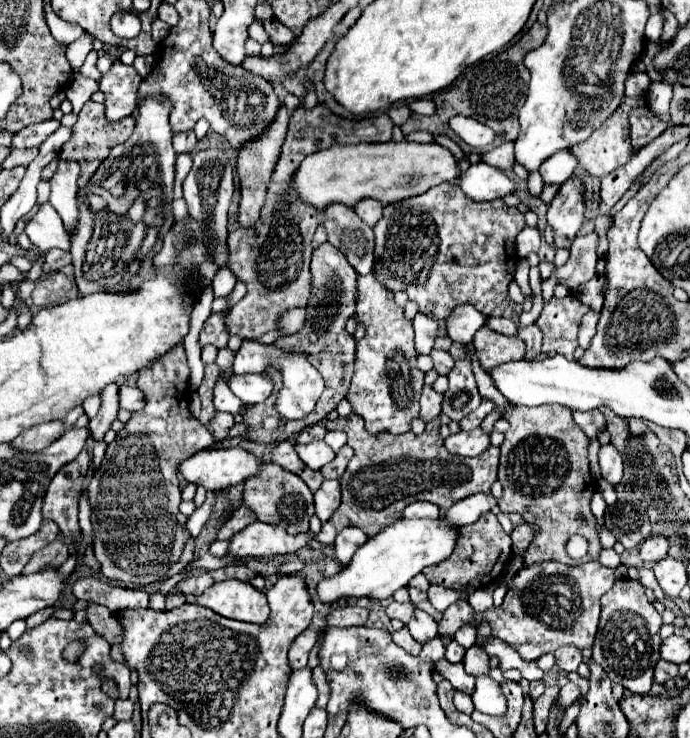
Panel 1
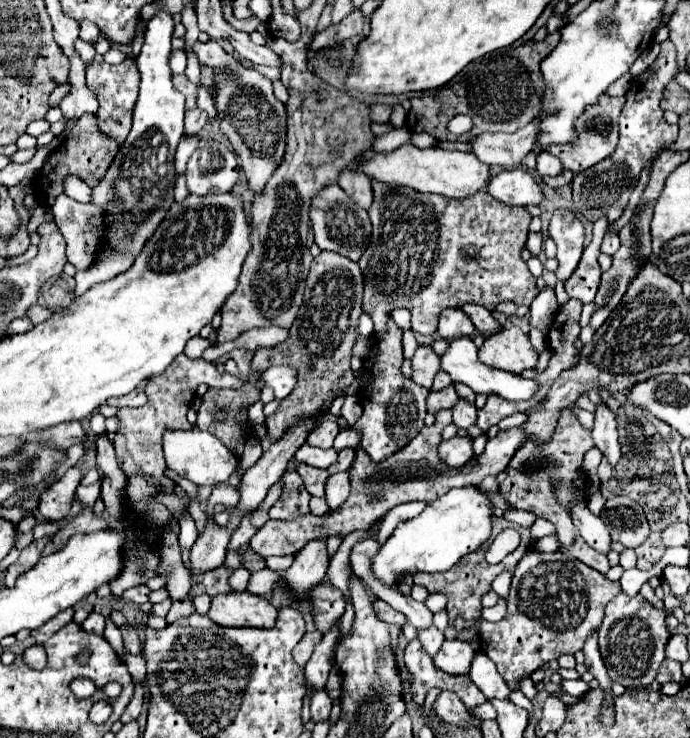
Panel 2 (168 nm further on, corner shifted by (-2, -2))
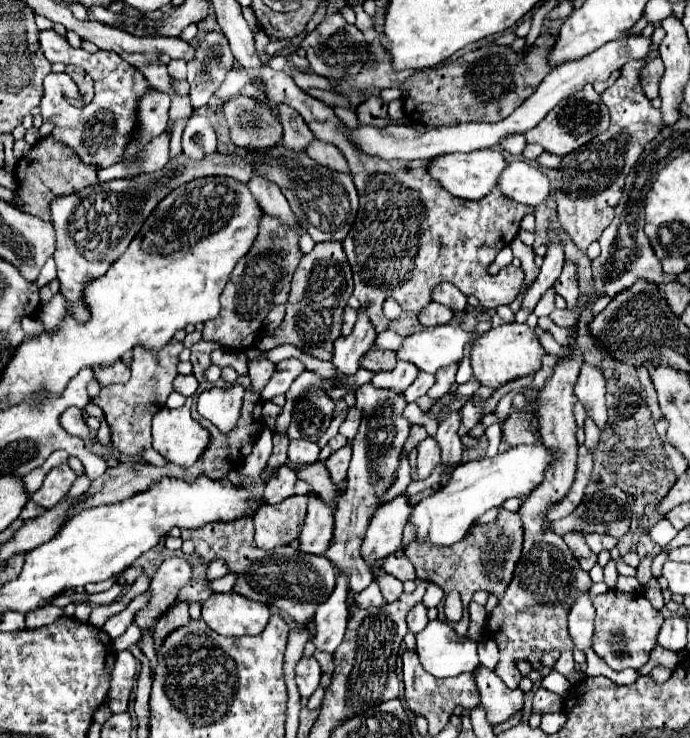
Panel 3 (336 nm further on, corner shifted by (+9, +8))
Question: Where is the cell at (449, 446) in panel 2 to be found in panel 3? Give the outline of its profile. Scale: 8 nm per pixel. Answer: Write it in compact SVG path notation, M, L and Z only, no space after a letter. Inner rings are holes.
M426 438L418 444L418 458L416 458L416 476L418 480L426 480L434 466L440 464L440 448L436 446L434 438Z

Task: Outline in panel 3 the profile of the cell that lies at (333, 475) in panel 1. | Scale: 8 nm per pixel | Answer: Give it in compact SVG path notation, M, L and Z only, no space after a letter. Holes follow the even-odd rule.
M342 434L334 436L334 438L332 438L324 448L322 448L322 452L320 452L320 460L324 462L330 454L334 454L336 450L340 450L340 448L342 448L342 446L346 446L346 444L348 444L348 440L346 440Z

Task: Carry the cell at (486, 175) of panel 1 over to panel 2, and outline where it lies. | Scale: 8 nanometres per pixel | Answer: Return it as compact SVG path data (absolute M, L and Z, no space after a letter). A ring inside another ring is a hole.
M523 168L503 170L487 182L487 192L495 196L503 204L511 206L527 206L539 204L543 198L543 190L537 180Z

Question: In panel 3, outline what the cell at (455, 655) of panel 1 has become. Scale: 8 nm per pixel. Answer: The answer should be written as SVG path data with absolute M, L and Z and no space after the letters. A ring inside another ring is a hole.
M430 620L428 626L416 634L416 654L424 666L426 672L430 672L436 678L448 678L458 676L464 672L474 672L478 668L478 644L466 636L456 636L456 632L442 620Z

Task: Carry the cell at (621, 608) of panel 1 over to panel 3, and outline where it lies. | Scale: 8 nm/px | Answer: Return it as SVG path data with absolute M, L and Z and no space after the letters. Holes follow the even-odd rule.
M608 590L594 598L596 606L596 620L594 620L594 636L592 648L594 652L614 670L634 668L640 670L656 646L658 630L664 622L660 610L654 610L652 604L640 592L618 592Z

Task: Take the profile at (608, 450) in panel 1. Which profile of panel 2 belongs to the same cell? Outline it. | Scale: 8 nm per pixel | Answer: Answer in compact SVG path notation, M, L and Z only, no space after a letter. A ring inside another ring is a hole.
M605 404L597 406L595 428L593 428L591 436L593 436L595 448L599 448L601 454L615 468L621 460L621 450L619 450L619 442L617 442L617 422L615 422L613 412Z

